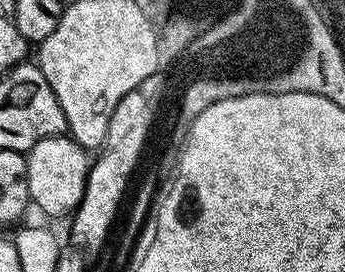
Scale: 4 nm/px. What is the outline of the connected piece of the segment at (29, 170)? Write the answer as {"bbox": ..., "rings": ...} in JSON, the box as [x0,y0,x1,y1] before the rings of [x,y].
{"bbox":[25,134,90,216],"rings":[[[68,134],[47,137],[36,143],[27,153],[25,161],[27,189],[32,206],[37,206],[45,215],[72,216],[81,204],[90,166],[90,152]]]}

